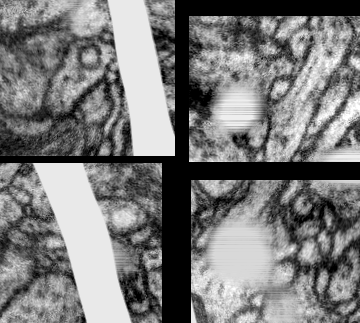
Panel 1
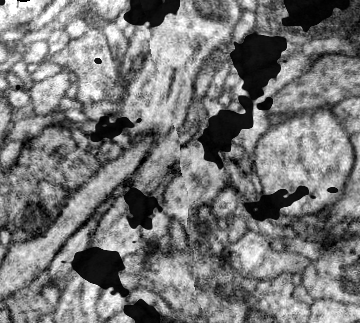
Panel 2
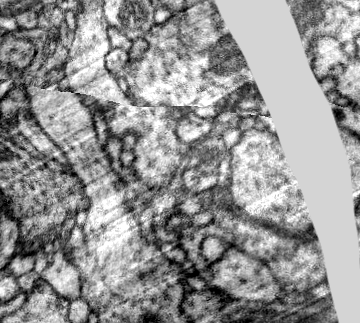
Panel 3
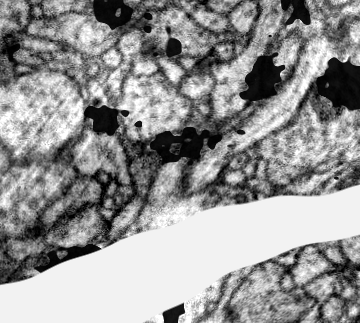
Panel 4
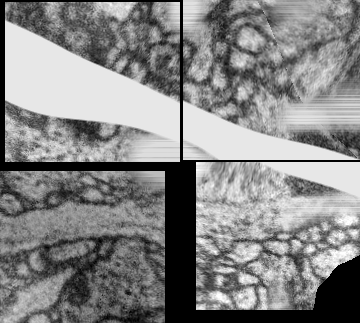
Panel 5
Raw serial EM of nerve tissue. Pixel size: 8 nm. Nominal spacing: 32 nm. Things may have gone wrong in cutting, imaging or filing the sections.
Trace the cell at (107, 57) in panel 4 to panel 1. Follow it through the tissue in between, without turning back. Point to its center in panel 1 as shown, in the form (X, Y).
(138, 238)

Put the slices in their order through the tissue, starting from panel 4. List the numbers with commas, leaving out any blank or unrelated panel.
4, 2, 1, 5, 3

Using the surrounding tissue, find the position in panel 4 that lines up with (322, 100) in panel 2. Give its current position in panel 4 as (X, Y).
(21, 174)

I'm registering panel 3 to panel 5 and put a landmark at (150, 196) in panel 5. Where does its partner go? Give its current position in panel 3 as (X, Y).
(131, 207)

